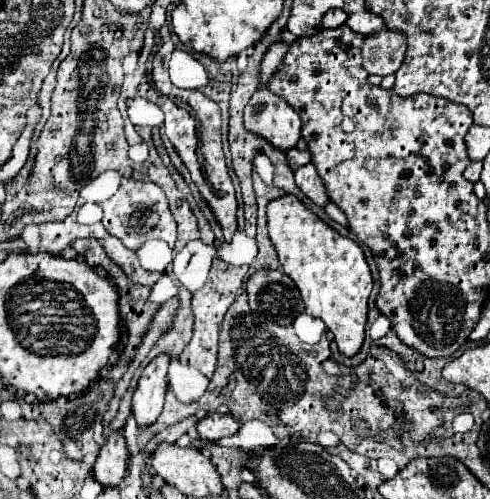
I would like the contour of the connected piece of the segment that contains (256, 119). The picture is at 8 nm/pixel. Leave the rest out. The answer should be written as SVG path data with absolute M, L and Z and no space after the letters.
M260 86L244 110L244 128L274 148L286 152L296 148L300 140L300 118L282 98L274 98L270 90Z

